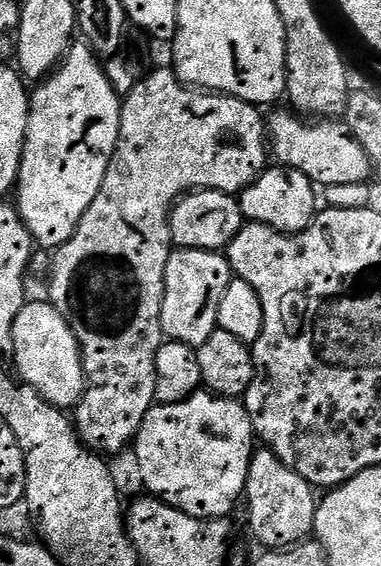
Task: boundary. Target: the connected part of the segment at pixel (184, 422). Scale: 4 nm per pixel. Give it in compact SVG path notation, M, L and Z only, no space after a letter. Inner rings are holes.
M197 392L192 394L184 402L175 402L174 404L153 405L150 412L146 412L146 420L142 420L140 430L134 439L134 451L136 450L136 466L140 469L140 478L144 481L144 486L149 495L161 498L166 504L178 508L195 518L228 518L231 510L235 508L236 501L243 499L246 494L248 484L248 473L254 453L254 435L252 433L252 421L248 415L248 409L244 407L243 401L238 398L224 398L220 394L211 392Z

